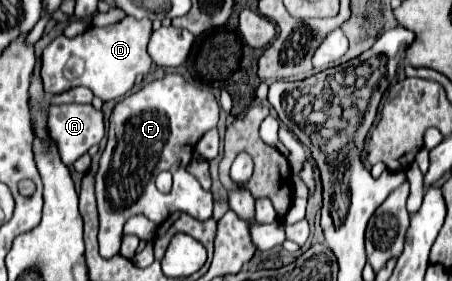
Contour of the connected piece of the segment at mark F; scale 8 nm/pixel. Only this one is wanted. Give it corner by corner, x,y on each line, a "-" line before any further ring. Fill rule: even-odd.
165,74
117,102
109,118
107,146
101,152
95,186
101,224
99,252
103,258
111,258
119,252
123,224
135,214
145,214
155,224
161,224
175,210
187,212
201,222
213,216
213,196
187,172
187,164
201,136
215,128
217,122
217,98
189,84
181,74
-
161,170
173,174
173,188
169,194
161,194
155,186
155,176

